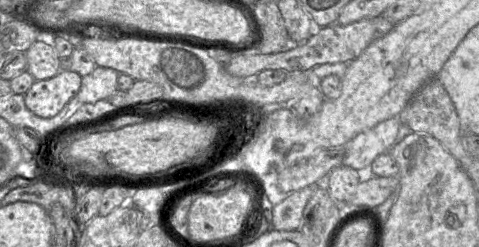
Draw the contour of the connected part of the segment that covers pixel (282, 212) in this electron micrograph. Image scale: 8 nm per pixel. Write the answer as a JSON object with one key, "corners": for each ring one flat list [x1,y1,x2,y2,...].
{"corners":[[322,182,308,185,287,195,282,202,273,206,271,227,278,231,300,229,303,210,321,184]]}

